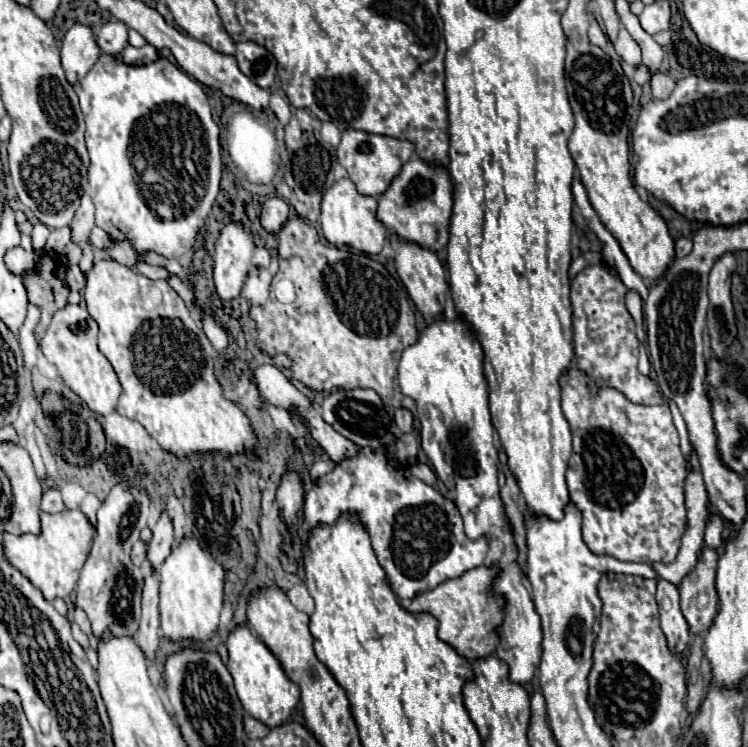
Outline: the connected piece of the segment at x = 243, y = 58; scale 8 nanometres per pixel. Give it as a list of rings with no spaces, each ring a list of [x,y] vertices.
[[[251,41],[237,43],[235,49],[237,49],[235,59],[241,73],[247,75],[251,81],[255,81],[255,85],[263,89],[271,87],[277,73],[275,57],[265,47],[259,47],[257,43],[251,43]]]

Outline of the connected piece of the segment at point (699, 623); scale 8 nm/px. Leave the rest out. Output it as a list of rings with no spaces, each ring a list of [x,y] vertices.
[[[703,547],[695,569],[679,583],[681,611],[689,623],[691,633],[705,631],[717,613],[717,591],[715,591],[715,569],[717,551]]]

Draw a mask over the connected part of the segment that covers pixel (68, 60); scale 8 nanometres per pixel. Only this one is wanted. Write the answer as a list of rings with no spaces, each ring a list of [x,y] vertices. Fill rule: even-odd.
[[[75,23],[61,41],[61,63],[71,83],[83,79],[95,61],[101,57],[101,49],[93,31],[87,25]]]

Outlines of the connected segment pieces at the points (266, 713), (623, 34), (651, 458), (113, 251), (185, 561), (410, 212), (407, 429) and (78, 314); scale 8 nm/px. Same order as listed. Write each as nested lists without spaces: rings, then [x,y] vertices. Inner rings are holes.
[[[247,623],[237,625],[229,633],[225,645],[229,651],[227,669],[233,675],[235,689],[243,703],[243,709],[251,717],[263,721],[267,727],[277,727],[283,721],[287,721],[291,709],[295,709],[295,705],[299,703],[299,687],[285,675],[279,659],[271,653],[271,649],[251,633]]]
[[[625,27],[619,29],[613,47],[615,47],[617,55],[619,55],[625,63],[629,63],[629,65],[641,63],[641,49],[639,49],[639,45],[635,43],[635,39],[629,35],[629,31],[627,31]]]
[[[571,365],[561,377],[561,407],[573,435],[573,453],[567,467],[567,489],[571,501],[583,513],[583,541],[597,555],[613,555],[629,563],[675,561],[687,527],[683,485],[687,465],[679,449],[679,435],[667,405],[645,407],[631,403],[613,387],[597,387],[593,379]]]
[[[128,240],[113,241],[108,253],[115,261],[119,261],[119,263],[123,263],[123,265],[129,265],[129,267],[131,267],[131,265],[135,263],[135,259],[137,259],[137,251],[131,247],[131,243],[129,243]]]
[[[183,537],[159,569],[161,595],[161,629],[169,639],[191,637],[197,641],[217,633],[219,611],[223,605],[223,567],[213,555],[199,545],[195,537]]]
[[[413,157],[397,173],[395,181],[379,195],[379,221],[387,227],[387,233],[399,239],[417,243],[431,251],[441,251],[449,241],[449,221],[453,207],[453,183],[445,169],[433,167],[419,157]]]
[[[395,409],[395,423],[403,433],[411,433],[413,431],[413,417],[405,409]]]
[[[65,305],[53,315],[47,331],[41,337],[41,351],[51,363],[57,365],[65,385],[77,393],[91,411],[99,415],[109,415],[115,411],[121,385],[111,363],[97,347],[97,325],[83,305]]]

